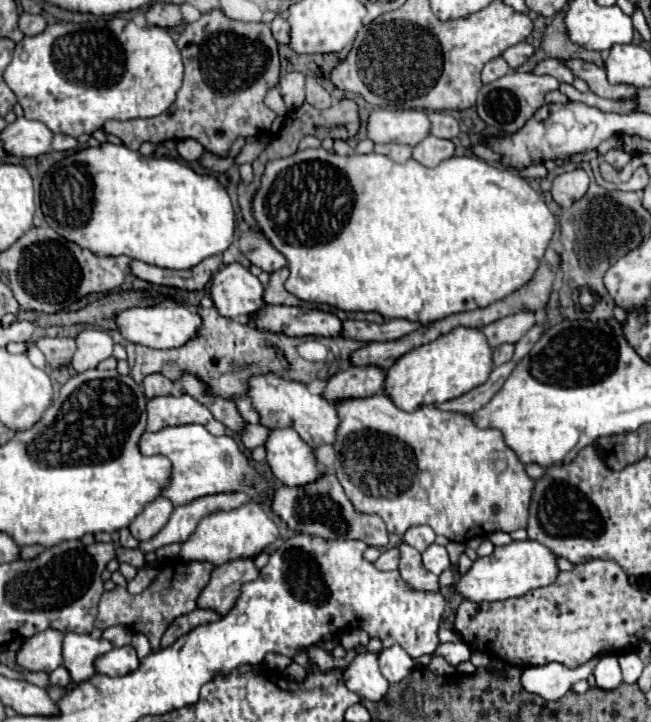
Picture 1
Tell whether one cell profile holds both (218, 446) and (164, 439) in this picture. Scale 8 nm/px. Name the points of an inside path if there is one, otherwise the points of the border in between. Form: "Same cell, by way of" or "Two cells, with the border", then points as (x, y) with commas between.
Same cell, by way of (211, 444), (191, 435)

